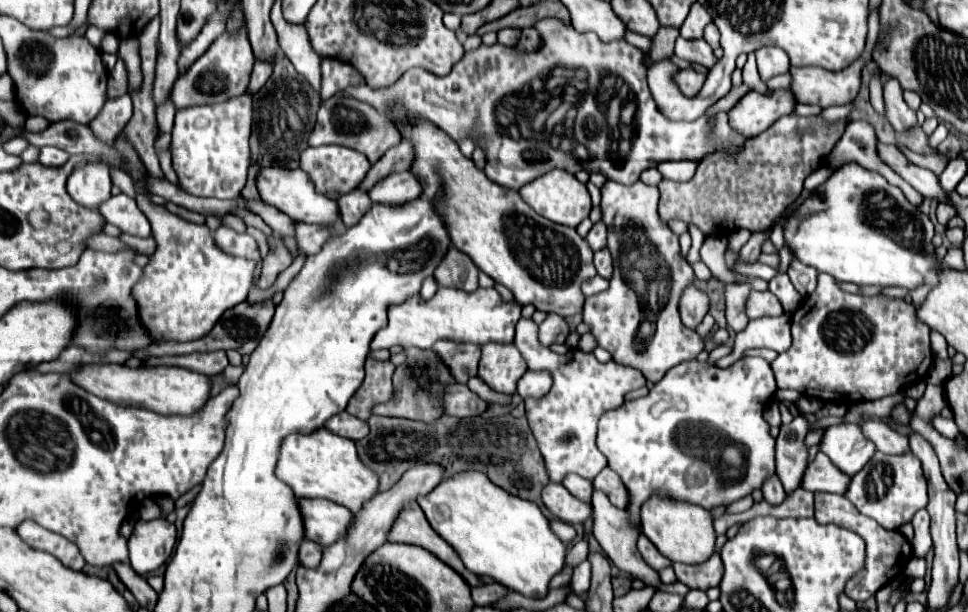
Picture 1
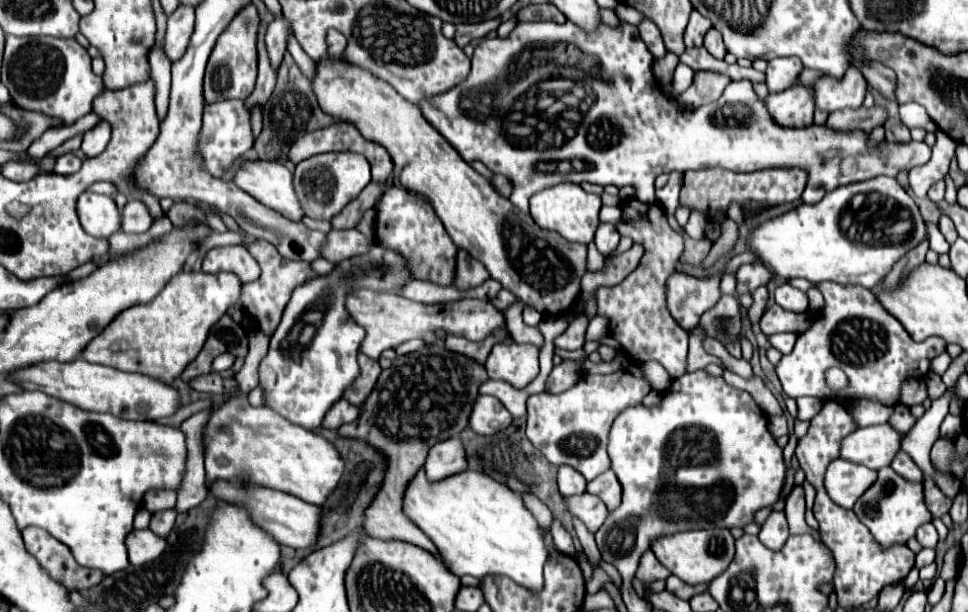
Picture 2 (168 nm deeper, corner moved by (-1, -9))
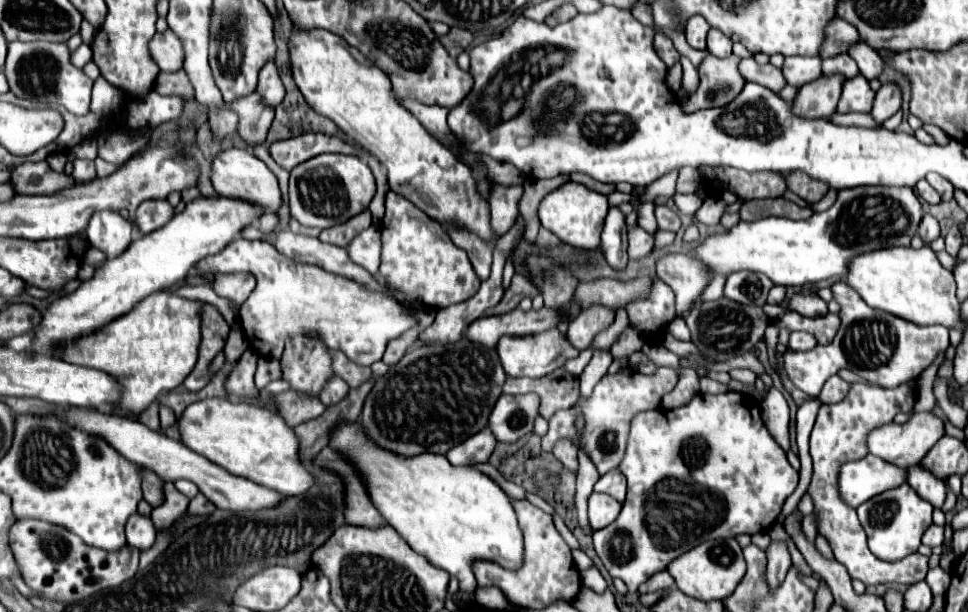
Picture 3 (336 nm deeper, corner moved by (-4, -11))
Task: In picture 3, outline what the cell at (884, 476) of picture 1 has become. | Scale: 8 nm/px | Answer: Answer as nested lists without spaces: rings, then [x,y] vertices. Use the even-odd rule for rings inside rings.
[[[902,484],[898,488],[886,490],[870,498],[862,506],[858,506],[856,512],[862,528],[866,530],[870,552],[886,562],[900,560],[902,556],[916,552],[924,530],[932,524],[932,504],[920,498],[914,490],[910,490],[908,484]]]

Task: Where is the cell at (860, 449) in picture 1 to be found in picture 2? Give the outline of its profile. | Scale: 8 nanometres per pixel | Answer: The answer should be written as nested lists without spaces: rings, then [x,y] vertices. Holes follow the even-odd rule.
[[[875,424],[857,428],[843,440],[841,458],[865,464],[871,470],[889,466],[895,458],[895,452],[901,448],[903,434],[897,432],[891,424]]]

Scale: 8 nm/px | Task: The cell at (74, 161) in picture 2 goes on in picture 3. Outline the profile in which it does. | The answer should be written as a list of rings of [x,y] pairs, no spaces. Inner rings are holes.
[[[74,160],[74,170],[72,176],[76,182],[90,182],[96,178],[96,170],[94,170],[94,162],[90,160]]]

